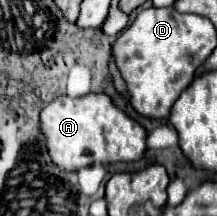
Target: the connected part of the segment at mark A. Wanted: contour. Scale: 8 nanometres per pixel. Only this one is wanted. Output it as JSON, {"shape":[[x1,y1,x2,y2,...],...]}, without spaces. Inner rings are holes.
{"shape":[[89,93,83,97,61,95,41,111,41,123,51,159,63,169,81,169,95,161,117,163,137,161,147,149,147,129,131,119,107,93]]}

